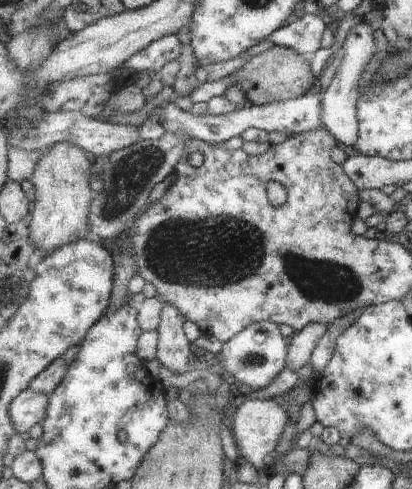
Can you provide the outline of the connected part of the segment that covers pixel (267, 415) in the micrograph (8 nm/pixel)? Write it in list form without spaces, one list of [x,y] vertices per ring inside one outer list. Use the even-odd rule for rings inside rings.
[[[275,400],[240,401],[235,405],[230,425],[237,452],[244,460],[251,462],[257,471],[263,473],[267,469],[266,460],[276,451],[281,436],[284,436],[287,422],[285,409]]]

